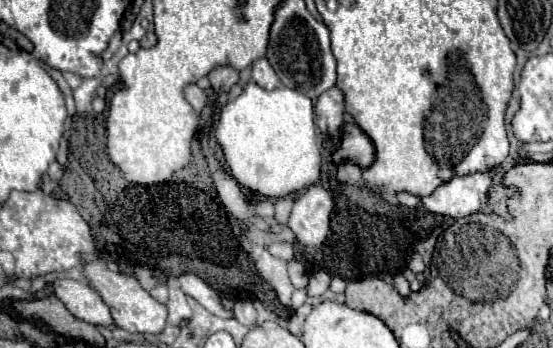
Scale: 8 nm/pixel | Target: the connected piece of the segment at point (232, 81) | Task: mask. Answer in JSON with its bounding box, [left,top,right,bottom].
[207,66,239,92]

